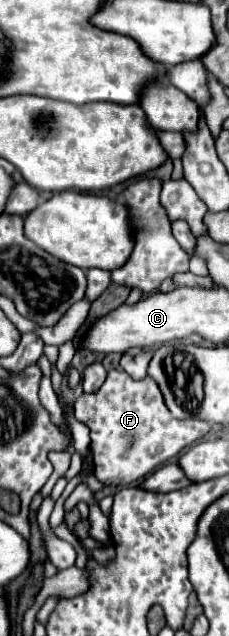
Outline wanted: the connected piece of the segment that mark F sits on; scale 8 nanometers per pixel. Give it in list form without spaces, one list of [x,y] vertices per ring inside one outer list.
[[[109,371],[105,383],[95,393],[83,393],[75,401],[75,419],[91,431],[91,451],[95,477],[103,485],[129,485],[155,471],[159,465],[179,455],[185,447],[201,439],[211,425],[197,419],[175,419],[151,377],[135,381],[125,371]]]

